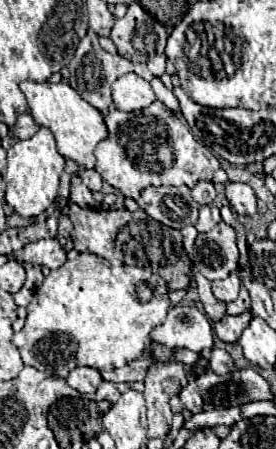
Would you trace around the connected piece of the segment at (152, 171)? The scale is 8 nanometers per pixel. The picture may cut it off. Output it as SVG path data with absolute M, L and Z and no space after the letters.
M155 100L149 108L137 110L137 112L121 112L121 110L111 110L105 116L105 124L109 130L109 136L97 144L95 148L95 170L103 178L103 182L111 184L117 188L125 198L137 200L141 192L147 186L189 186L193 188L201 180L213 180L213 172L219 168L219 160L211 154L209 148L205 148L201 142L193 138L189 128L159 100Z

